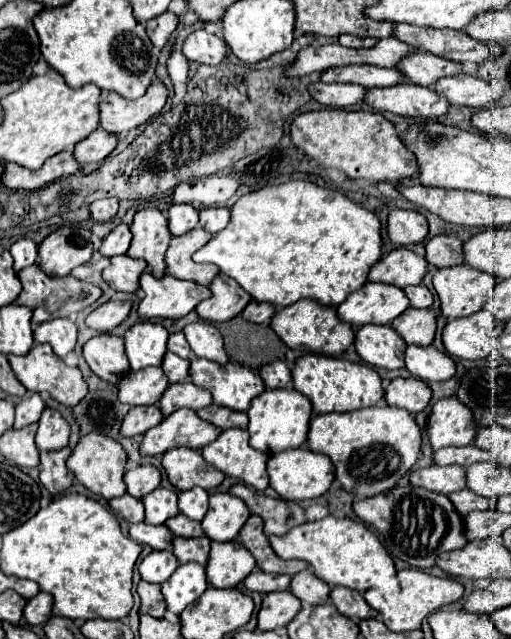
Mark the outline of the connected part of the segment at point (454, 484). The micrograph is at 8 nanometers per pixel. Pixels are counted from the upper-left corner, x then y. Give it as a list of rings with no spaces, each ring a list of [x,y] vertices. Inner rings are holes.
[[[430,465],[426,469],[416,469],[410,475],[410,483],[414,487],[424,487],[434,493],[450,495],[466,487],[466,469],[458,465],[446,465],[446,467]]]

